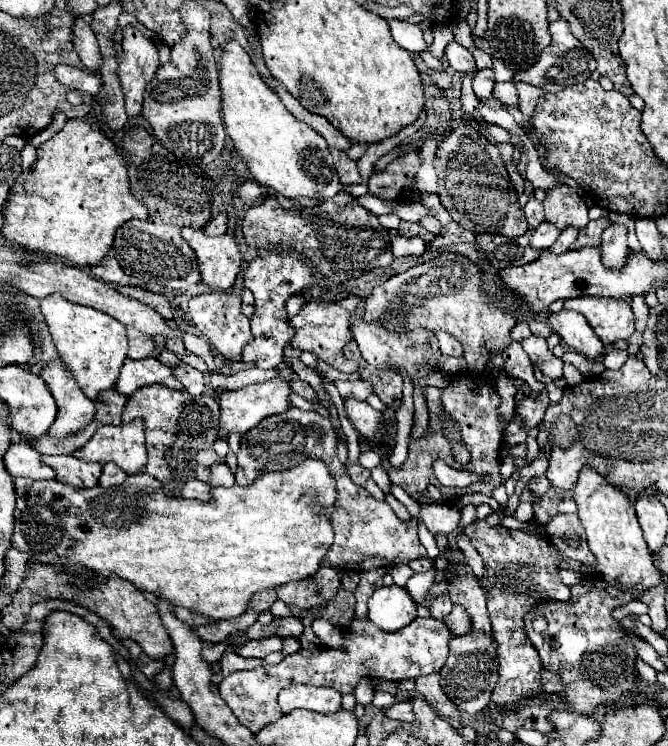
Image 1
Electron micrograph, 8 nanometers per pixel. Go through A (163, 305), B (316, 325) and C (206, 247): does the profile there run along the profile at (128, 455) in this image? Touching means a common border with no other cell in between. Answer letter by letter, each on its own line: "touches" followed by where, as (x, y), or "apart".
A: apart
B: apart
C: apart

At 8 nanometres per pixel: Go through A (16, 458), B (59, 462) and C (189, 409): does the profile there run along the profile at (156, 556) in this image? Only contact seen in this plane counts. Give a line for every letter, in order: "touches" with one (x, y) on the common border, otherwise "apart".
A: touches (32, 479)
B: touches (74, 487)
C: touches (155, 478)

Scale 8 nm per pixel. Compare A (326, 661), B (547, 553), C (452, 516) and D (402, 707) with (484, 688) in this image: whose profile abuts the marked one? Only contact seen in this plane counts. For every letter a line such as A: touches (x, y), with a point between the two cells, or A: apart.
A: touches (449, 653)
B: touches (498, 666)
C: apart
D: apart

